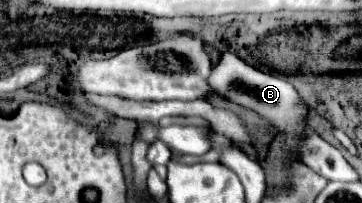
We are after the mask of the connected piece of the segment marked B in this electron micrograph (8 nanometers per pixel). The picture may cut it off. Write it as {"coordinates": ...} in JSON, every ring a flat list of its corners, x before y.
{"coordinates":[[230,52,222,54,220,64,212,70,210,82,214,84,218,94,228,96,236,104,258,112,262,118,266,118,270,122,276,122,280,118,288,118,292,114,294,114,296,122,304,122,304,116,308,114,308,106,300,100,296,88,286,80,286,76,276,74,276,72,262,72]]}

